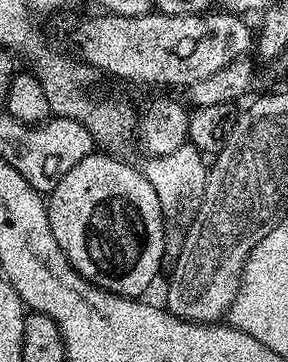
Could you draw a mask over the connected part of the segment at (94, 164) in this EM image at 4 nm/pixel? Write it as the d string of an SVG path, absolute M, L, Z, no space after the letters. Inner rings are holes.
M93 154L82 158L58 186L47 197L48 221L50 230L62 246L62 254L94 286L113 292L115 296L143 297L144 291L156 280L160 272L160 263L164 260L164 207L154 194L154 186L144 177L139 167L131 168L124 160L115 160L112 156Z

